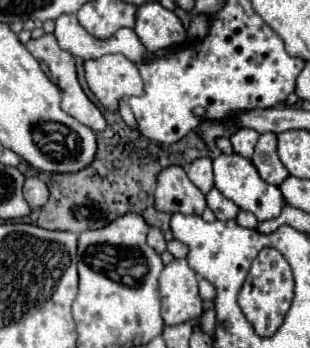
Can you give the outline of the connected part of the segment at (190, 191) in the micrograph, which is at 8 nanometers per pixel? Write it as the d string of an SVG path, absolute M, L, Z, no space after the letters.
M181 167L161 171L155 189L155 207L167 213L201 215L205 211L205 195L189 181Z

